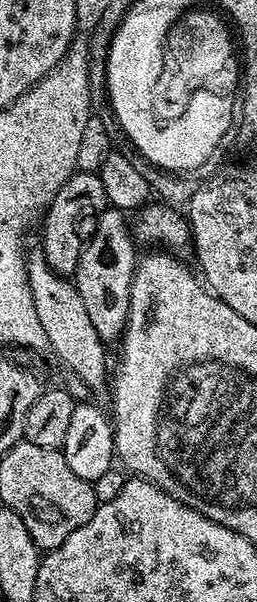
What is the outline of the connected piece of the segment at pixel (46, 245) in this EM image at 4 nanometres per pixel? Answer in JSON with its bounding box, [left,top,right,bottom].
[39,170,106,278]

